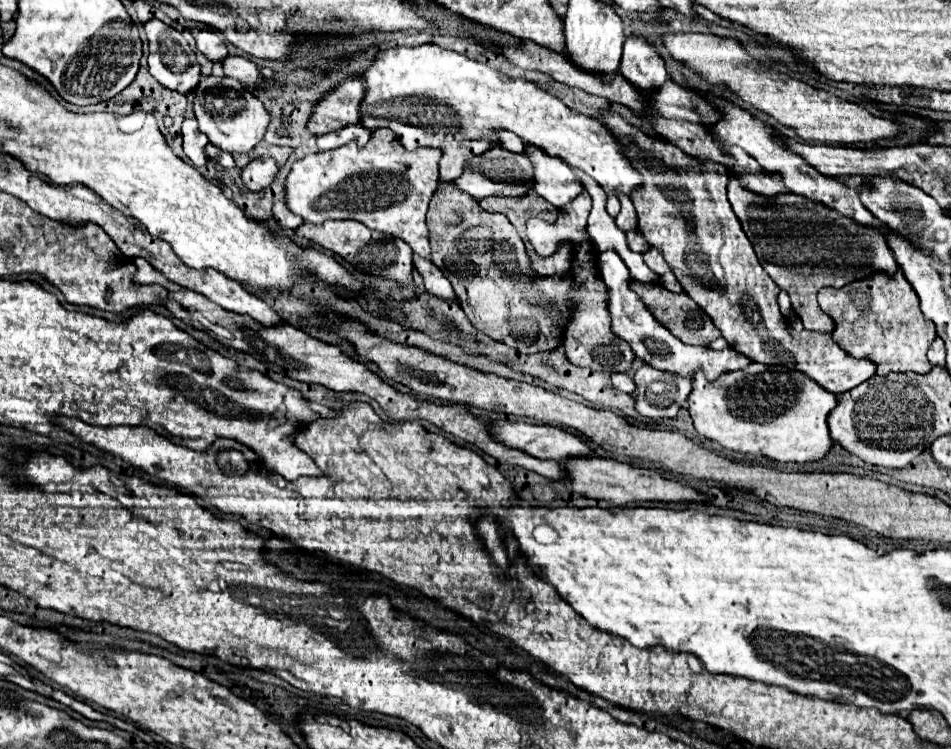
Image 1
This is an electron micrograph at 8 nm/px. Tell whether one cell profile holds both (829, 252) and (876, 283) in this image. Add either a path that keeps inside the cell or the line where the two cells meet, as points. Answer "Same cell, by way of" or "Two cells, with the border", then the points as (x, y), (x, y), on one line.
Two cells, with the border (833, 320), (830, 315), (827, 315), (819, 307), (818, 292), (822, 288), (841, 288), (854, 280), (865, 278), (877, 271), (893, 274), (898, 266)

